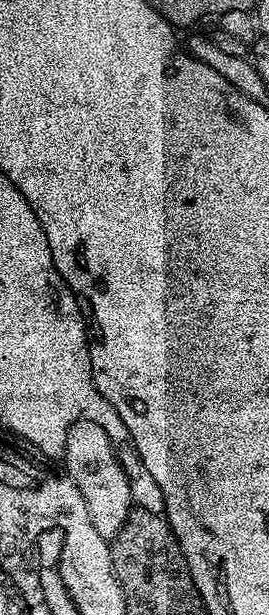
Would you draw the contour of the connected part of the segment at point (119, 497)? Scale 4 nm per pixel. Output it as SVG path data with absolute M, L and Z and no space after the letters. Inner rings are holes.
M78 420L67 429L61 463L64 464L62 467L74 488L81 490L81 498L85 498L89 522L93 522L96 536L108 542L114 540L121 526L125 526L133 501L129 480L117 458L115 443L109 438L109 434L105 434L105 430L97 426L97 422Z

